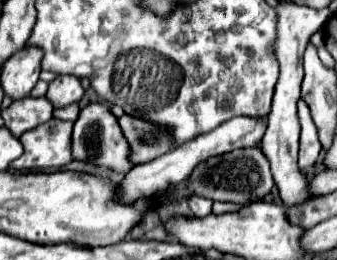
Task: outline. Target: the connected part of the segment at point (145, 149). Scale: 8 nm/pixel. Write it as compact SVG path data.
M123 114L119 118L119 126L131 150L131 164L135 166L151 162L171 150L171 138L167 138L167 134L159 134L159 130L155 130L151 122L143 122L143 118L131 118L129 114Z

